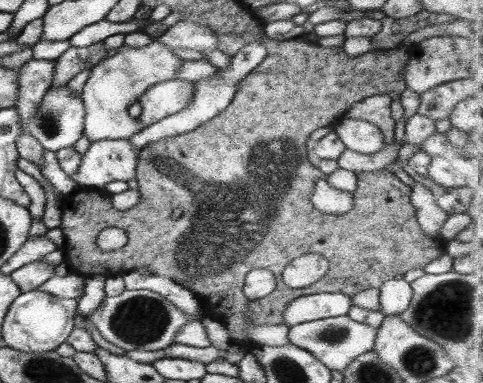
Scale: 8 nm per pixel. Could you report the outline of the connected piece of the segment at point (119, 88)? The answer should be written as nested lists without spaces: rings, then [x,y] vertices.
[[[154,39],[145,47],[133,48],[122,45],[116,55],[101,61],[90,69],[81,100],[85,108],[84,135],[89,141],[129,139],[144,127],[138,118],[129,115],[129,106],[137,102],[151,86],[175,78],[181,59]]]

